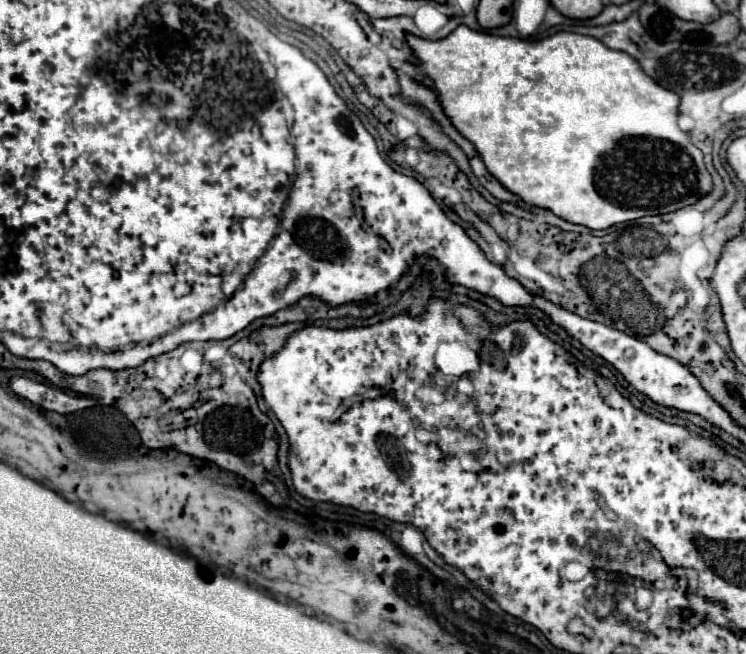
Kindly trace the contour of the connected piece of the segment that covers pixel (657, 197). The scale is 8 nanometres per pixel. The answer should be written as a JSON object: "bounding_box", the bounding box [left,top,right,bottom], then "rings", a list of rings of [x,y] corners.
{"bounding_box":[407,26,711,230],"rings":[[[457,26],[447,38],[441,40],[423,40],[413,34],[407,36],[407,44],[413,52],[415,68],[417,72],[433,82],[433,90],[437,92],[439,104],[445,112],[445,116],[451,120],[451,124],[457,128],[457,132],[467,138],[479,156],[483,158],[487,170],[495,180],[501,182],[501,186],[515,196],[519,196],[523,202],[551,210],[559,218],[571,222],[571,224],[581,224],[593,230],[603,230],[613,224],[621,224],[627,220],[637,220],[641,216],[653,216],[653,214],[665,214],[673,212],[679,208],[685,208],[689,204],[695,204],[699,198],[703,198],[711,190],[711,176],[705,170],[703,164],[703,154],[697,146],[691,144],[689,136],[677,126],[677,106],[679,106],[679,96],[671,90],[661,88],[657,82],[653,82],[639,66],[635,58],[631,58],[625,52],[611,50],[599,40],[591,36],[581,36],[573,32],[557,32],[553,36],[541,38],[541,40],[521,40],[521,38],[503,38],[503,36],[493,36],[487,32],[477,32],[467,26]]]}

